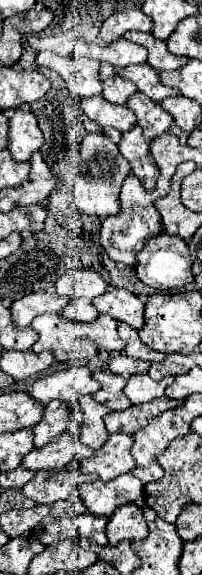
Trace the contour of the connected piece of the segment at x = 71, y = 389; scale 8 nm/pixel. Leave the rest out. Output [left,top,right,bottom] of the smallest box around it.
[30,366,100,408]

